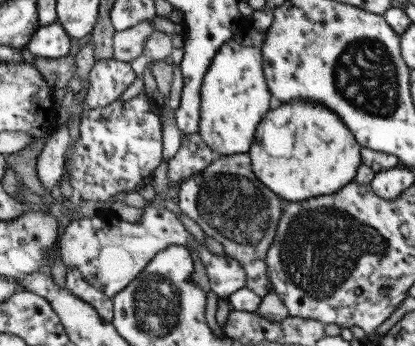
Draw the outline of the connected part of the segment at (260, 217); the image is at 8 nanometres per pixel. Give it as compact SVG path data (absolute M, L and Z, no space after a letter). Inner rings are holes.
M248 153L218 155L201 173L181 182L178 205L205 234L222 244L227 256L240 263L246 275L245 286L263 297L272 290L265 258L276 236L282 206L280 198L252 170Z

